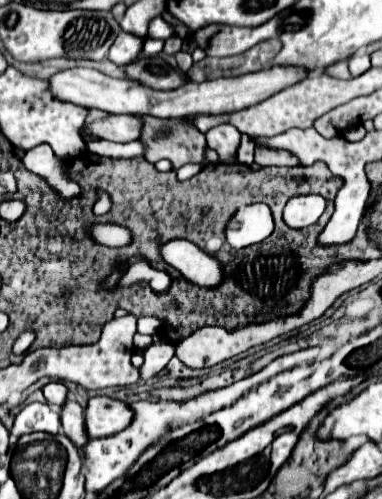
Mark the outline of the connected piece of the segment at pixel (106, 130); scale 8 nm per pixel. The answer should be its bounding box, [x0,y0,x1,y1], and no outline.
[89,116,141,142]

